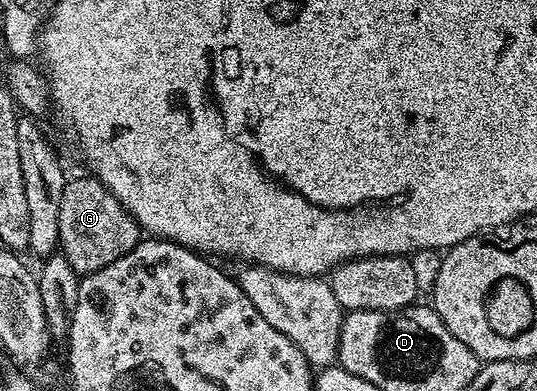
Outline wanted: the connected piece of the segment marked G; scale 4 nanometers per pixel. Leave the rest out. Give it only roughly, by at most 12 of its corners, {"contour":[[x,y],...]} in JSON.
{"contour":[[70,177],[59,250],[78,276],[107,268],[141,225],[98,178]]}

